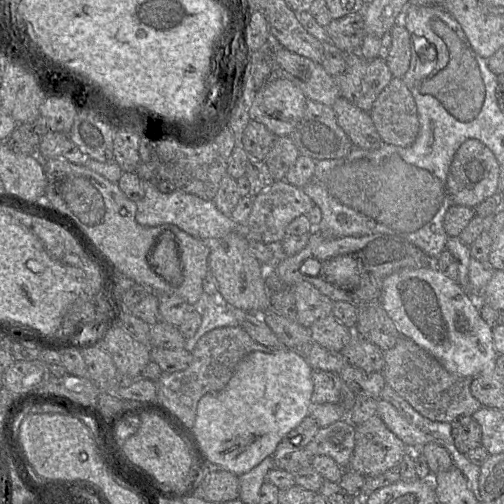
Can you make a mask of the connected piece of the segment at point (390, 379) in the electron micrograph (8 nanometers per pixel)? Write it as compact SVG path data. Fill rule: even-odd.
M403 336L394 347L384 352L382 374L388 386L418 413L432 421L451 423L459 416L471 416L482 407L471 394L472 378L448 372L431 354Z

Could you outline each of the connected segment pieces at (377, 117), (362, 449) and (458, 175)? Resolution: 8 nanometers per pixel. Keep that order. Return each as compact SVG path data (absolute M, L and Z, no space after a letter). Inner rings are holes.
M403 78L391 79L374 101L370 116L386 144L408 147L420 130L417 106Z
M375 415L355 425L355 445L348 469L364 477L383 474L399 466L408 447Z
M475 138L465 140L455 152L447 175L447 187L452 204L476 207L486 198L498 193L501 166L493 152Z

